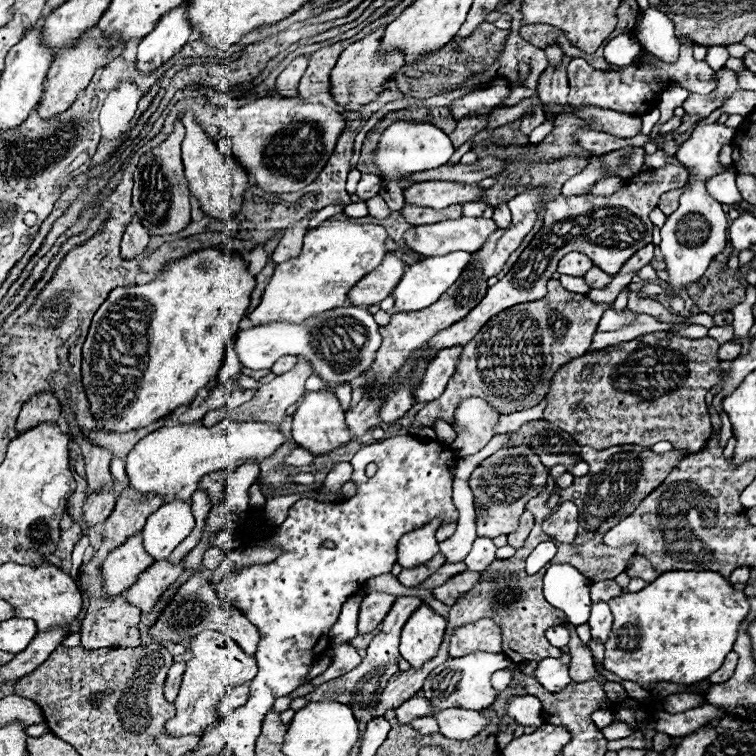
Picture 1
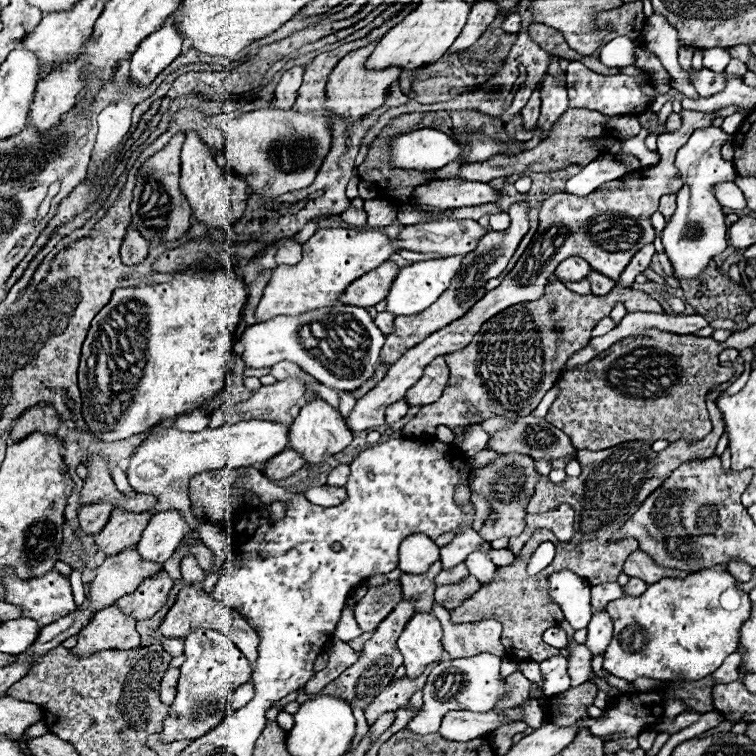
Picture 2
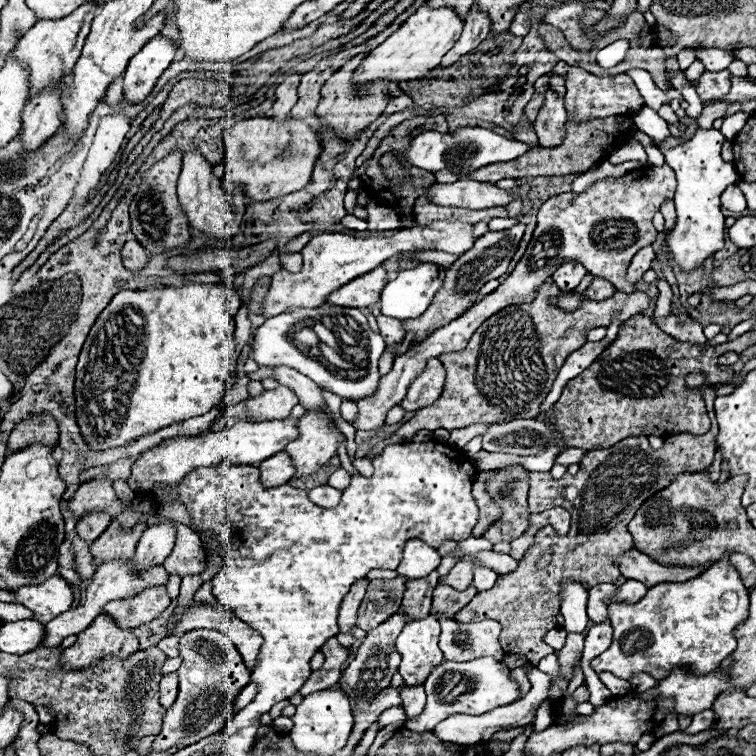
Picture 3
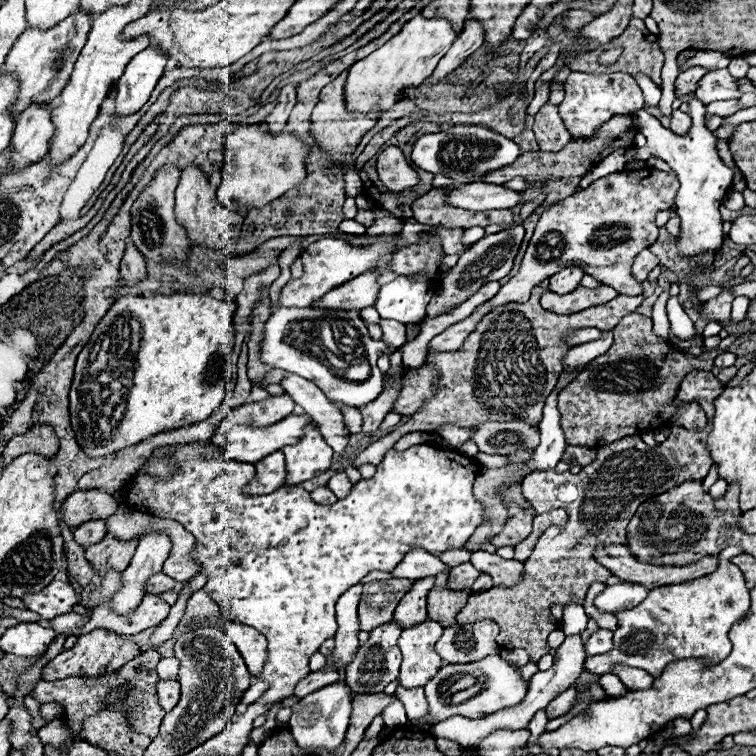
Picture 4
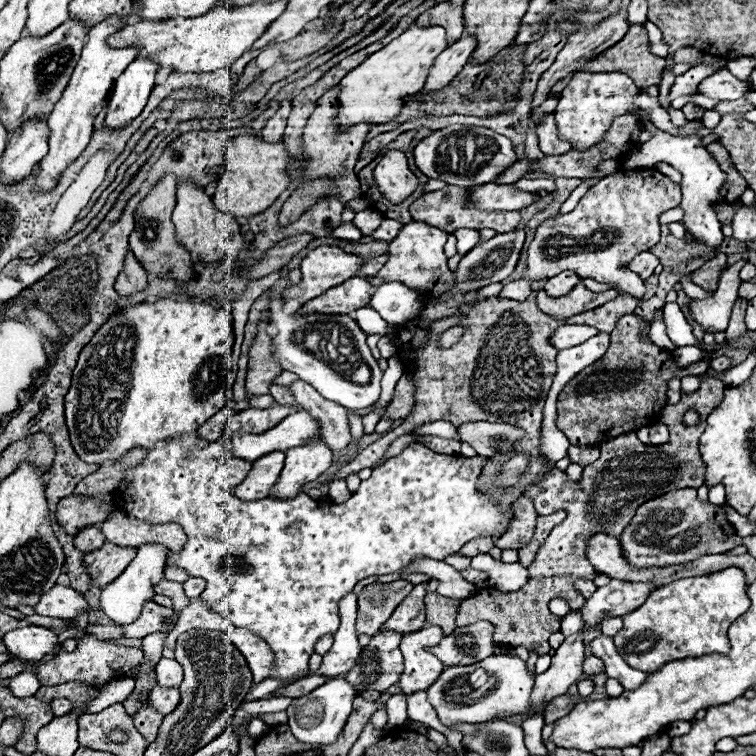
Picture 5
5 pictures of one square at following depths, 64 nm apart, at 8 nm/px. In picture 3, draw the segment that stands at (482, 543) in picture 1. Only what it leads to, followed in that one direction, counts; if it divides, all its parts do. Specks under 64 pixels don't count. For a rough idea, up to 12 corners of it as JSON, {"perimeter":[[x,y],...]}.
{"perimeter":[[474,564],[474,586],[492,588],[496,576],[492,570]]}

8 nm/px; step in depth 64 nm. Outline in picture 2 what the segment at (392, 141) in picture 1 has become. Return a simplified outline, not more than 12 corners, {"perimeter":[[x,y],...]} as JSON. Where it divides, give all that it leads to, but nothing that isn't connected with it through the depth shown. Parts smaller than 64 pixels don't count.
{"perimeter":[[424,128],[396,136],[394,168],[430,172],[464,148]]}

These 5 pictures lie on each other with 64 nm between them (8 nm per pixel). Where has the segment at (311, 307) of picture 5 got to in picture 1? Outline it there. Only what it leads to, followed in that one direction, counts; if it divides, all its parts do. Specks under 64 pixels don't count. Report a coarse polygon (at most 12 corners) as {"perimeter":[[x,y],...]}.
{"perimeter":[[392,252],[350,292],[354,306],[380,304],[406,264]]}

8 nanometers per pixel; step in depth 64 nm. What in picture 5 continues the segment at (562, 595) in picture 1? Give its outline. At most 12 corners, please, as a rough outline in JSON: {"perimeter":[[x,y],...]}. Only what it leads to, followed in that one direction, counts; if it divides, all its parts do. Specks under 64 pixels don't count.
{"perimeter":[[568,612],[562,620],[562,634],[570,636],[582,628],[582,618]]}

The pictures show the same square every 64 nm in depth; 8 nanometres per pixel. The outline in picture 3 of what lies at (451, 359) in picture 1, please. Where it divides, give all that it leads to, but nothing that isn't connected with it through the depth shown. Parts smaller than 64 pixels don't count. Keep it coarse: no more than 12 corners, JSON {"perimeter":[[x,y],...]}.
{"perimeter":[[436,358],[410,384],[398,406],[406,412],[430,406],[442,394],[446,372]]}

